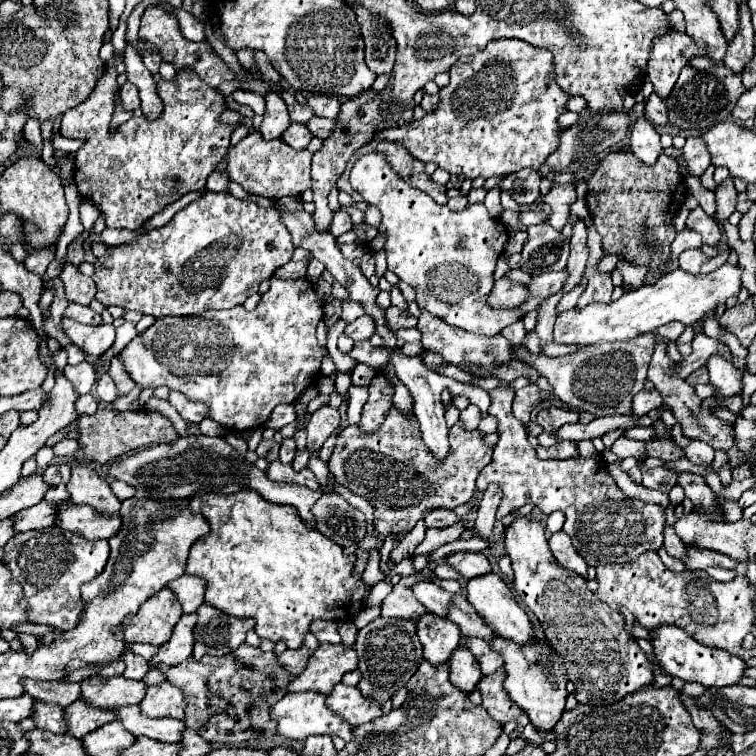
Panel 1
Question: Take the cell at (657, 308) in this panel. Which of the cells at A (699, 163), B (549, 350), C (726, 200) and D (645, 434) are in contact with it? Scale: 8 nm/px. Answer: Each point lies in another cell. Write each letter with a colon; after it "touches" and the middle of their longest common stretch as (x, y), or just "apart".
A: apart
B: touches (566, 344)
C: apart
D: apart

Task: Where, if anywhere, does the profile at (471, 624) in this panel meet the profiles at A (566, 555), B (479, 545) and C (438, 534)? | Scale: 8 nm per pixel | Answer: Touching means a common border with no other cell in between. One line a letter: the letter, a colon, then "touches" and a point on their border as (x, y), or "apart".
A: apart
B: apart
C: apart

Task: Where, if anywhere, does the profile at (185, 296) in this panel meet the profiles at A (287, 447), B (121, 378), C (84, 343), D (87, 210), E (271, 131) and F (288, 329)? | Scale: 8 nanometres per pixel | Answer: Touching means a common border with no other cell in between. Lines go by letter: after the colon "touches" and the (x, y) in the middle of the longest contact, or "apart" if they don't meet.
A: apart
B: apart
C: apart
D: apart
E: apart
F: touches (199, 313)

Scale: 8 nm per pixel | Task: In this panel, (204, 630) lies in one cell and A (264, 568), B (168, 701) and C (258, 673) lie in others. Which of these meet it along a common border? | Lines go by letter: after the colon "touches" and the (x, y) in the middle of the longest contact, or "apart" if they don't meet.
A: touches (232, 615)
B: apart
C: touches (215, 656)

